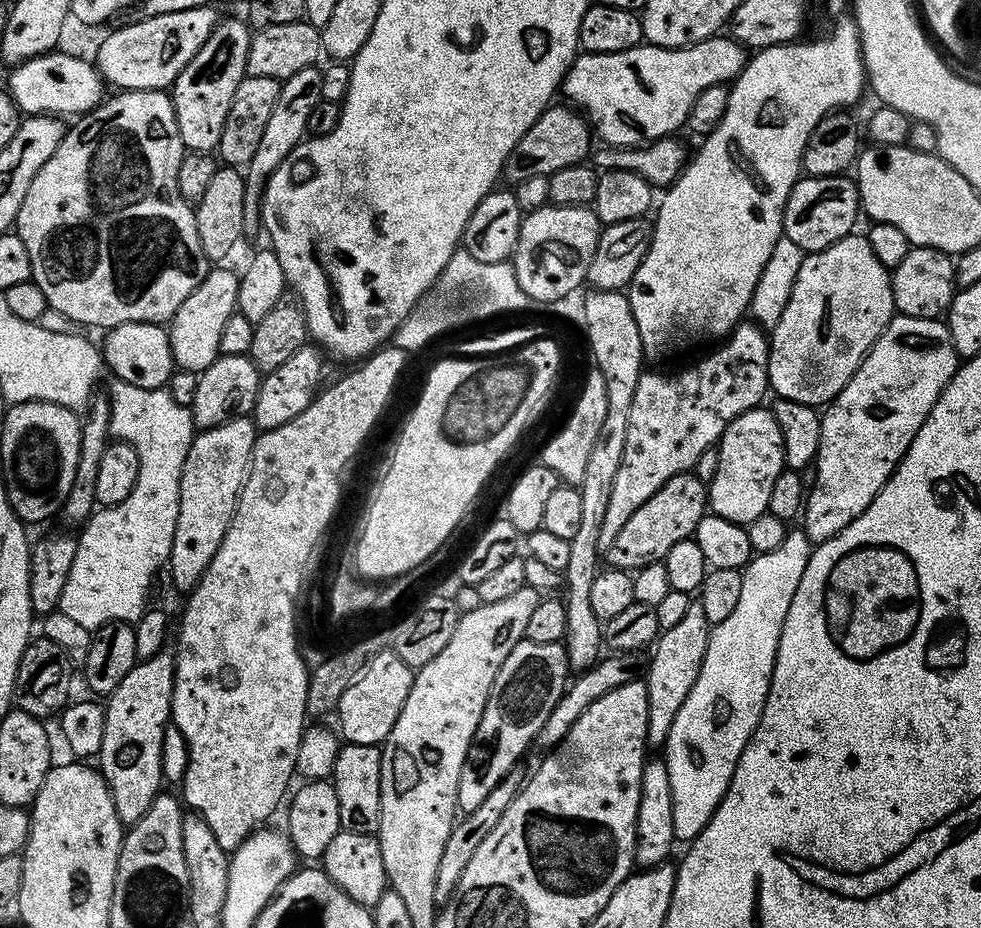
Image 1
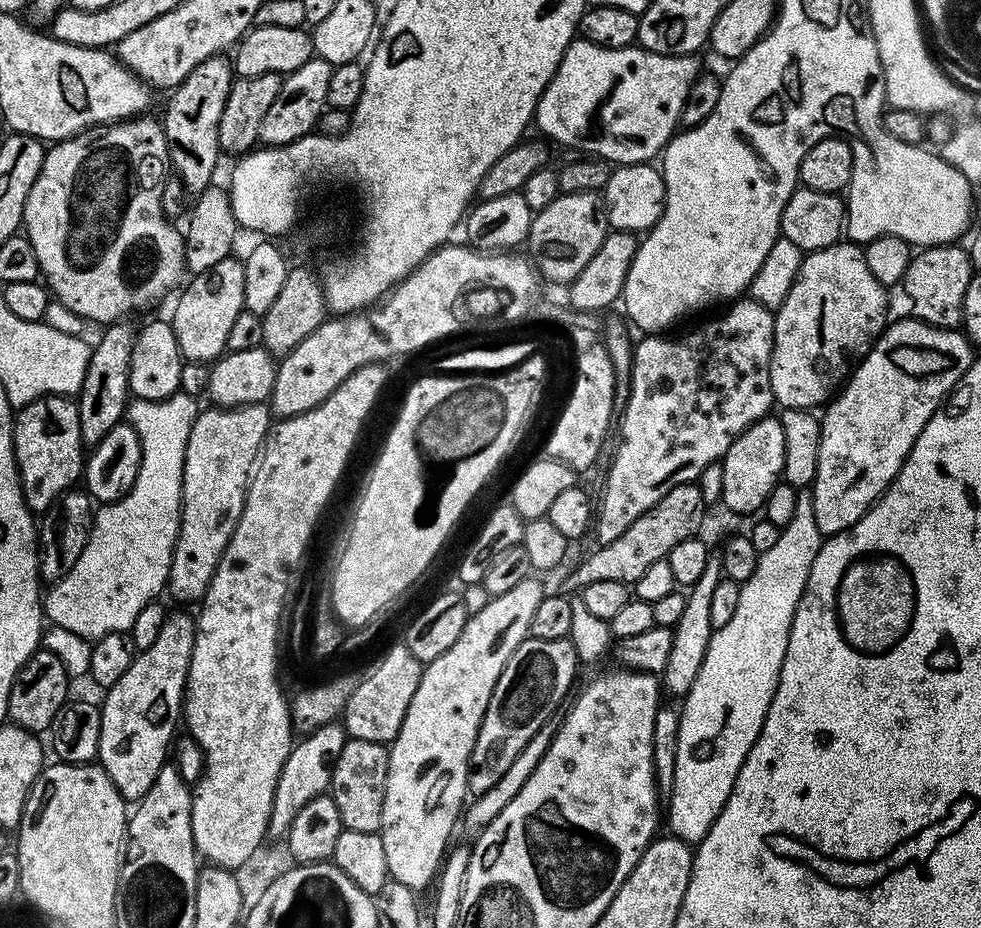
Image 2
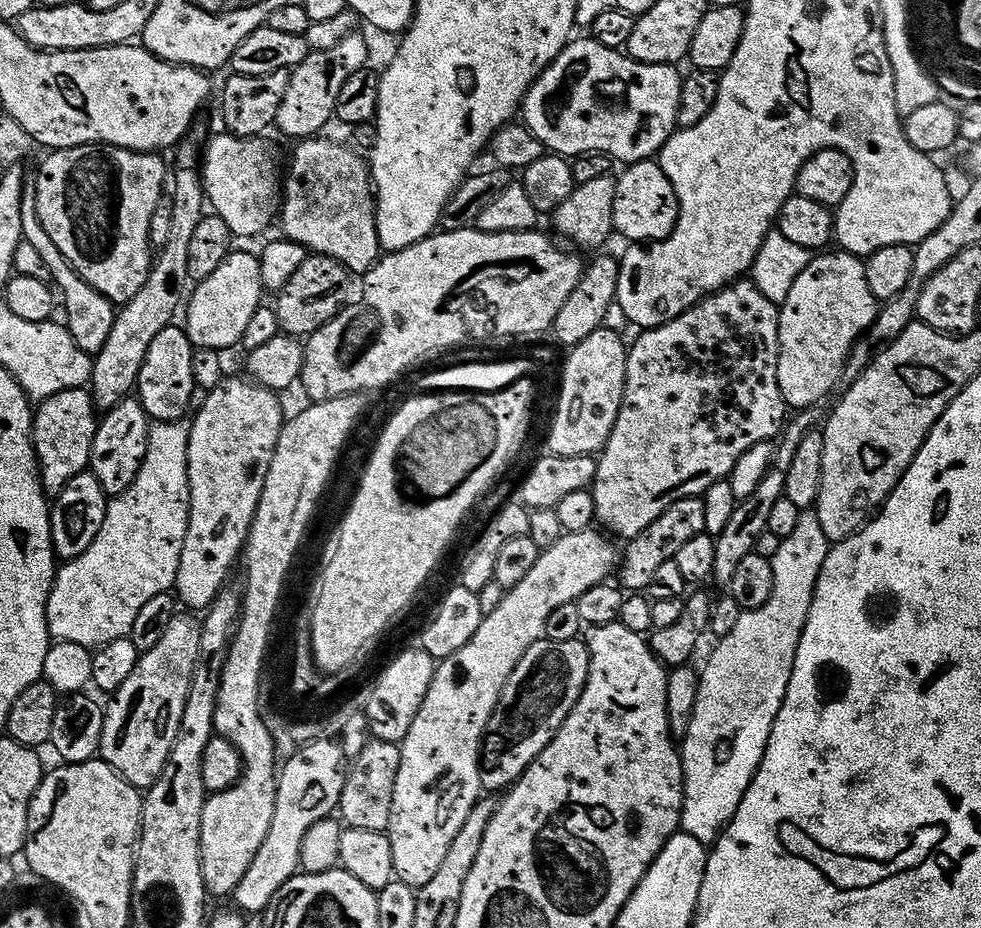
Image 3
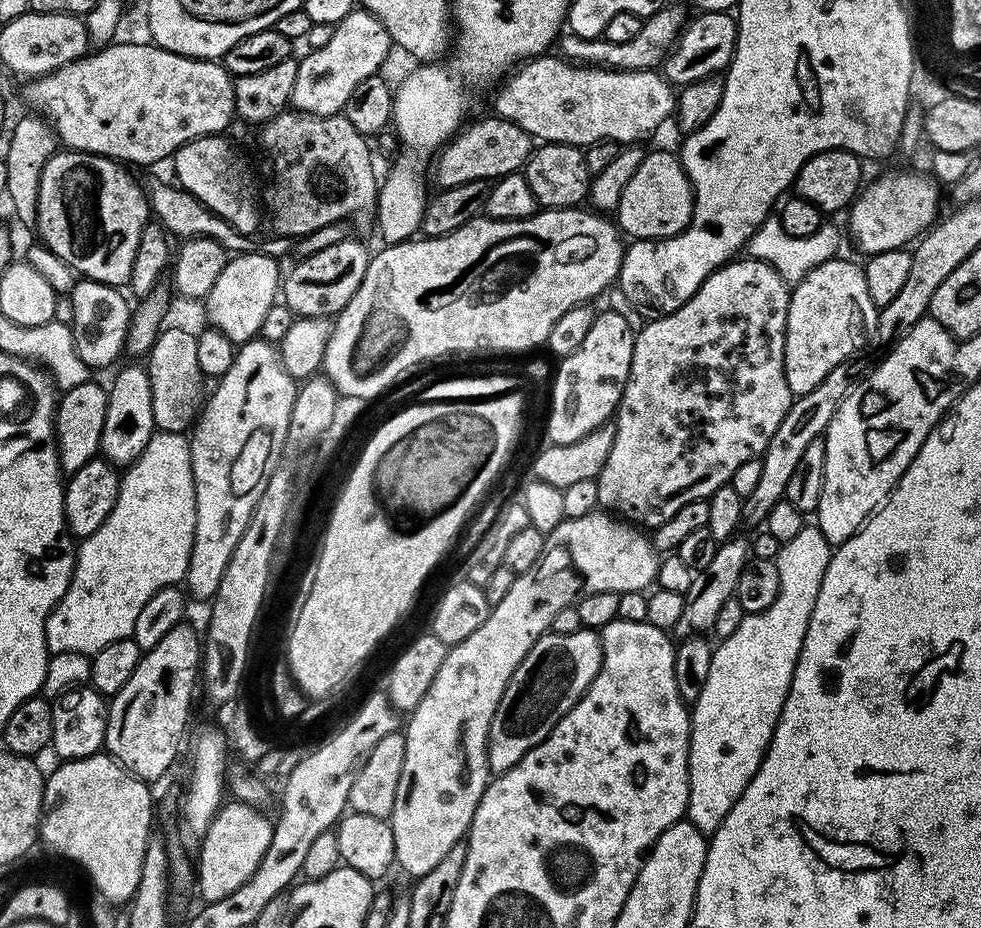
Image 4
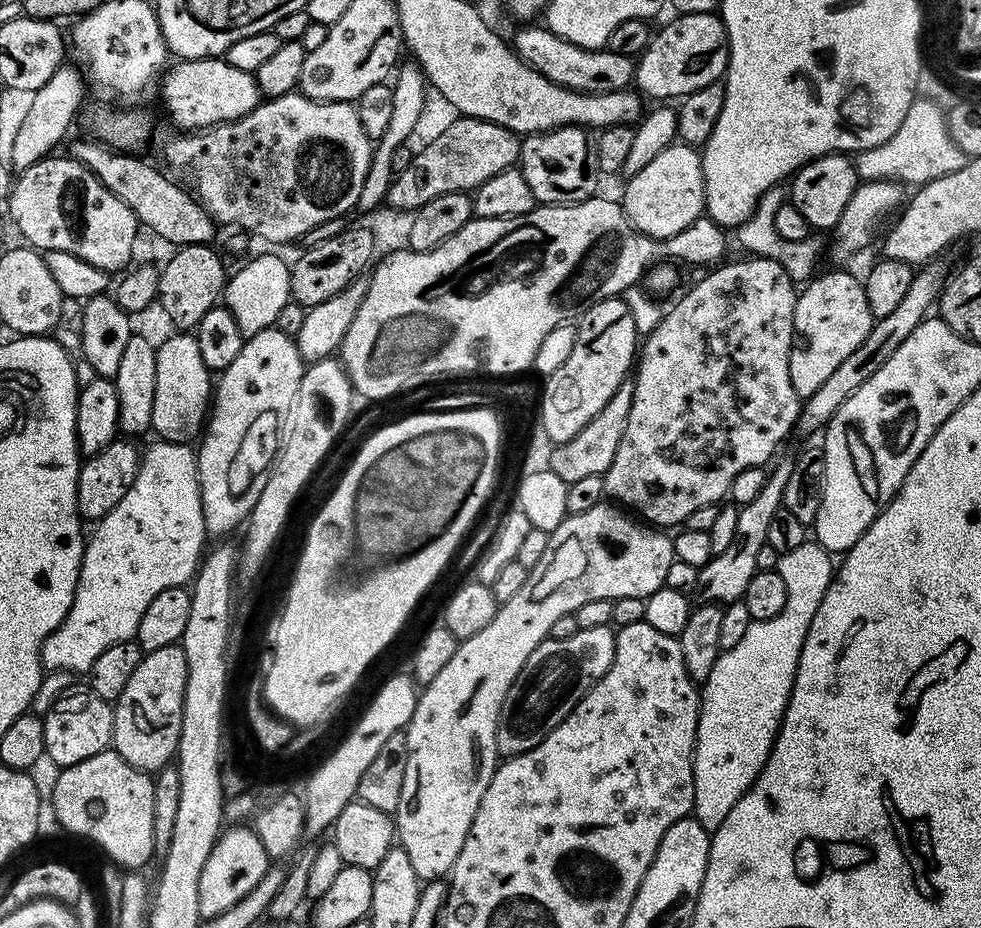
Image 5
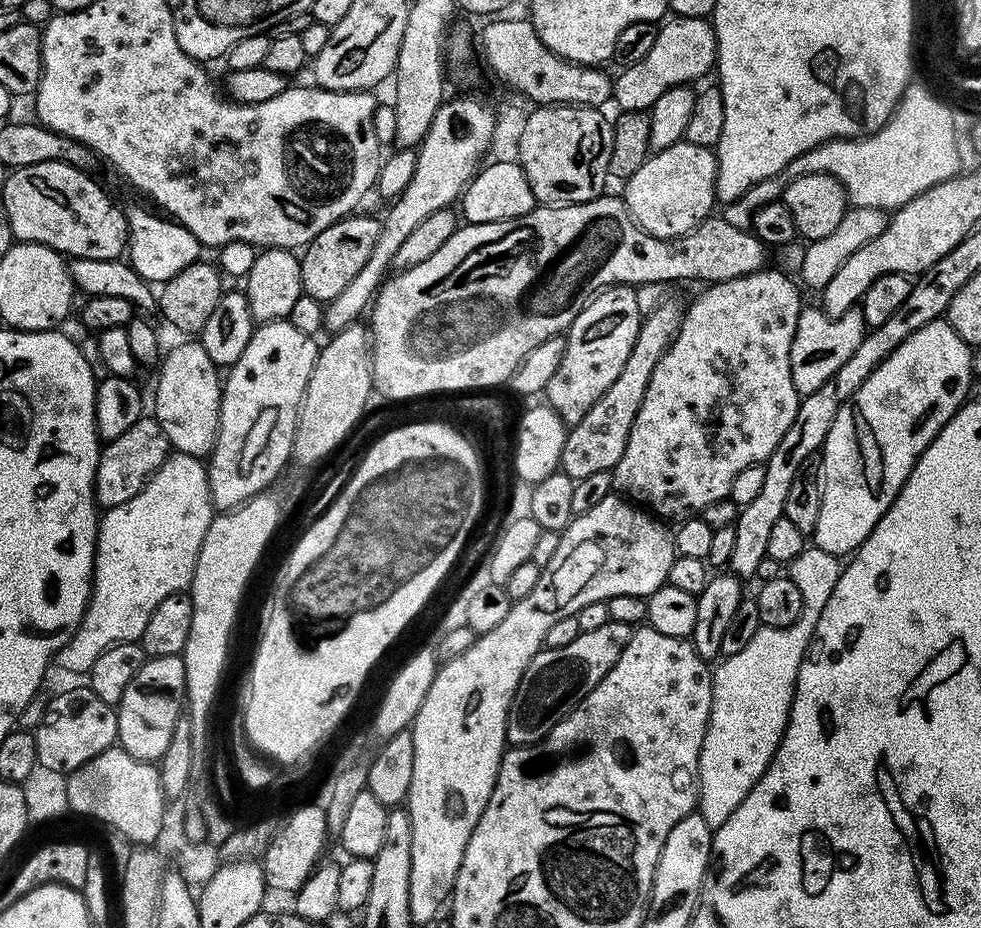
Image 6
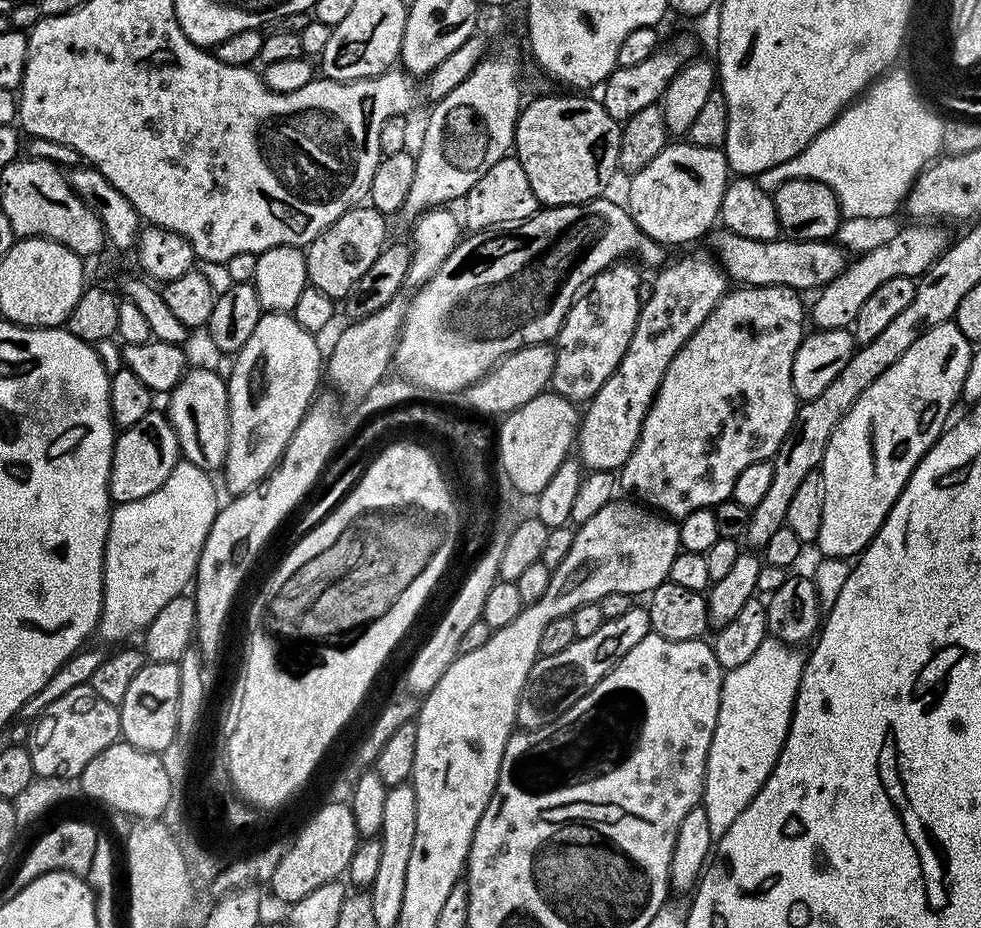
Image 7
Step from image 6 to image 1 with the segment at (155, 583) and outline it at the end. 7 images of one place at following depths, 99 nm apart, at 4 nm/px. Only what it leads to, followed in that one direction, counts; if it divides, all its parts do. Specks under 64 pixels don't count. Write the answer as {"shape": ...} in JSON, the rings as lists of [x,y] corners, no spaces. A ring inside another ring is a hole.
{"shape":[[[113,379],[111,383],[112,417],[109,433],[115,439],[125,440],[130,446],[134,446],[138,454],[138,482],[134,490],[130,490],[130,498],[126,498],[126,502],[118,502],[113,508],[93,511],[78,532],[74,562],[70,566],[70,578],[62,590],[58,610],[66,618],[78,622],[78,626],[86,626],[90,630],[98,629],[103,624],[115,620],[135,622],[145,612],[149,603],[148,591],[152,588],[152,579],[159,568],[161,571],[167,565],[170,546],[174,542],[182,466],[186,462],[186,454],[190,450],[194,435],[192,409],[178,406],[178,402],[174,402],[174,398],[168,393],[167,387],[130,386],[130,382],[118,379]]]}

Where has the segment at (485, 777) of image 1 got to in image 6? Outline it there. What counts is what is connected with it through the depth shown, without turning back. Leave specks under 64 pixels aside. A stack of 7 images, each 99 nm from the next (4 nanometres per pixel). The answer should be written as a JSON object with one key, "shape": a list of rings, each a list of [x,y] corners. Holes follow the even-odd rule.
{"shape":[[[609,620],[606,626],[598,626],[598,630],[581,632],[580,636],[574,638],[574,642],[569,642],[567,646],[541,648],[539,654],[530,662],[530,666],[526,666],[518,682],[518,690],[510,702],[505,741],[517,748],[525,748],[527,744],[536,744],[542,738],[546,738],[546,734],[550,734],[550,730],[554,730],[554,726],[558,726],[558,722],[570,715],[583,702],[586,694],[590,694],[590,690],[594,690],[594,686],[602,682],[602,678],[611,670],[614,662],[618,662],[622,650],[626,650],[626,642],[630,642],[633,631],[633,625]]]}

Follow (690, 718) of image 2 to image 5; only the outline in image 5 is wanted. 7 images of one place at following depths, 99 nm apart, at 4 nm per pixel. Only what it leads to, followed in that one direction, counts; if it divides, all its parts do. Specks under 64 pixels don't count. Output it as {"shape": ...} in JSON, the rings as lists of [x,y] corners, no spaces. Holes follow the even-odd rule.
{"shape":[[[805,542],[783,553],[778,569],[782,582],[786,582],[786,606],[782,606],[782,614],[769,620],[753,620],[738,646],[723,649],[714,662],[714,670],[710,670],[710,678],[702,681],[696,753],[692,755],[692,807],[694,818],[709,834],[726,822],[726,814],[748,792],[772,752],[806,634],[834,575],[832,560],[830,553],[815,542]]]}

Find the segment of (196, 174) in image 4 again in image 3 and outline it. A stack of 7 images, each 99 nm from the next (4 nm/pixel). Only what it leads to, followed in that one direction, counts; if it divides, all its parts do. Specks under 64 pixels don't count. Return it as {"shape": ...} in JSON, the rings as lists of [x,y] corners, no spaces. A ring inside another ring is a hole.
{"shape":[[[220,130],[217,136],[212,136],[208,140],[208,145],[205,143],[202,148],[202,183],[204,186],[204,195],[207,203],[210,205],[211,211],[222,218],[222,222],[226,222],[226,226],[232,231],[233,237],[240,238],[247,232],[260,232],[268,223],[273,223],[274,217],[278,212],[278,205],[282,200],[282,172],[276,169],[276,148],[270,141],[264,140],[263,135],[258,136],[233,136],[227,130]]]}

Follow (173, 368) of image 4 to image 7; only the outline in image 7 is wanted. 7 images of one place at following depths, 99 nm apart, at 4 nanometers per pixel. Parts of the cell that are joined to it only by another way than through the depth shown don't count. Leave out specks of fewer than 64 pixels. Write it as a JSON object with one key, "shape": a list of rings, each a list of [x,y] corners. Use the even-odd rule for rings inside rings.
{"shape":[[[189,367],[167,400],[166,415],[174,426],[174,434],[178,434],[183,459],[209,474],[219,473],[224,467],[230,446],[228,386],[225,377],[208,368]]]}

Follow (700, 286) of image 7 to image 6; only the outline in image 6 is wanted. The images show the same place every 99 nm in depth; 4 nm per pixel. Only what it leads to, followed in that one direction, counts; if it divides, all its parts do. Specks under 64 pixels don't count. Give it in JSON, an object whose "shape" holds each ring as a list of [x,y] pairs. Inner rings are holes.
{"shape":[[[664,300],[657,308],[652,308],[649,312],[647,309],[640,322],[638,338],[634,338],[634,350],[630,350],[630,358],[626,358],[626,366],[622,366],[618,379],[610,385],[606,394],[602,394],[602,398],[598,398],[598,402],[594,402],[594,406],[590,406],[582,422],[567,429],[559,471],[578,481],[587,478],[589,474],[611,472],[615,468],[618,458],[622,458],[622,450],[626,450],[634,418],[638,418],[638,406],[642,406],[642,398],[646,398],[650,374],[654,374],[654,366],[658,366],[662,354],[666,354],[673,338],[678,334],[684,321],[684,309],[685,305],[676,300]]]}

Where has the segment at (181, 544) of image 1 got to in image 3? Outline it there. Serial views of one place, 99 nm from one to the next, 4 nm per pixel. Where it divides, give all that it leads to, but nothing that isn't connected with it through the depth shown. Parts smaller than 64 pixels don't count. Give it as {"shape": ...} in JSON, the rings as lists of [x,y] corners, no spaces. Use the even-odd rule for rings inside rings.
{"shape":[[[228,378],[211,389],[196,417],[190,420],[188,521],[174,585],[175,599],[188,610],[207,610],[225,587],[224,579],[232,563],[235,560],[237,563],[248,536],[280,425],[286,419],[277,393],[251,379],[243,379]]]}

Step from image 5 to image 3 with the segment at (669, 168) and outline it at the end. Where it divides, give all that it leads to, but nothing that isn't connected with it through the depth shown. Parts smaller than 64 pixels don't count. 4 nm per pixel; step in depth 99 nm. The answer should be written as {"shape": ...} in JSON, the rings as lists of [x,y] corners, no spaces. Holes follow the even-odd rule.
{"shape":[[[652,158],[647,160],[634,160],[627,165],[624,173],[616,176],[616,189],[614,190],[614,214],[612,227],[617,233],[628,239],[628,242],[651,242],[666,238],[674,230],[678,222],[678,194],[674,194],[674,186],[670,178],[662,170],[662,166]]]}

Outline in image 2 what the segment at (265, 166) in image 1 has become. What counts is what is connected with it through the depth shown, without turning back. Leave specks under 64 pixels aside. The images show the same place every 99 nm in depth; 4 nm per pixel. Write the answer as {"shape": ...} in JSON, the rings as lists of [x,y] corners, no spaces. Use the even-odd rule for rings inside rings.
{"shape":[[[313,58],[298,66],[298,70],[289,72],[283,77],[282,90],[278,90],[278,98],[274,98],[274,103],[262,122],[261,145],[281,148],[283,144],[289,144],[309,135],[319,125],[320,115],[328,103],[330,74],[333,67],[330,62]]]}

